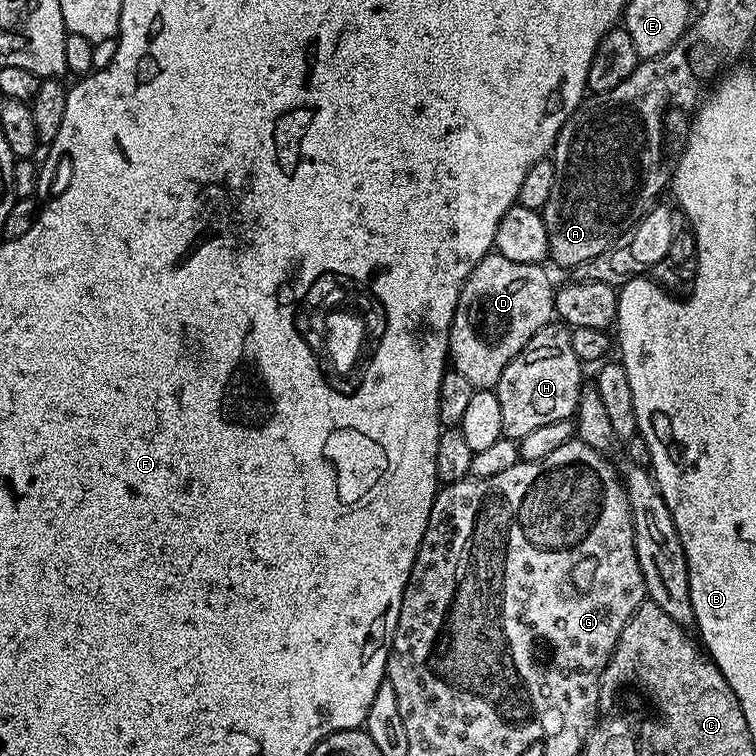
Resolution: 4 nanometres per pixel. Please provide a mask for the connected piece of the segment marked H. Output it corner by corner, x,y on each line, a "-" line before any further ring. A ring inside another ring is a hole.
549,322
545,328
532,335
524,351
519,352
502,370
502,378
498,378
494,391
498,406
502,406
502,433
507,439
519,442
526,434
530,434
530,430
538,430
538,426
546,426
546,422
569,419
575,413
582,399
582,365
574,354
574,346
570,346
571,337
571,331
563,323

